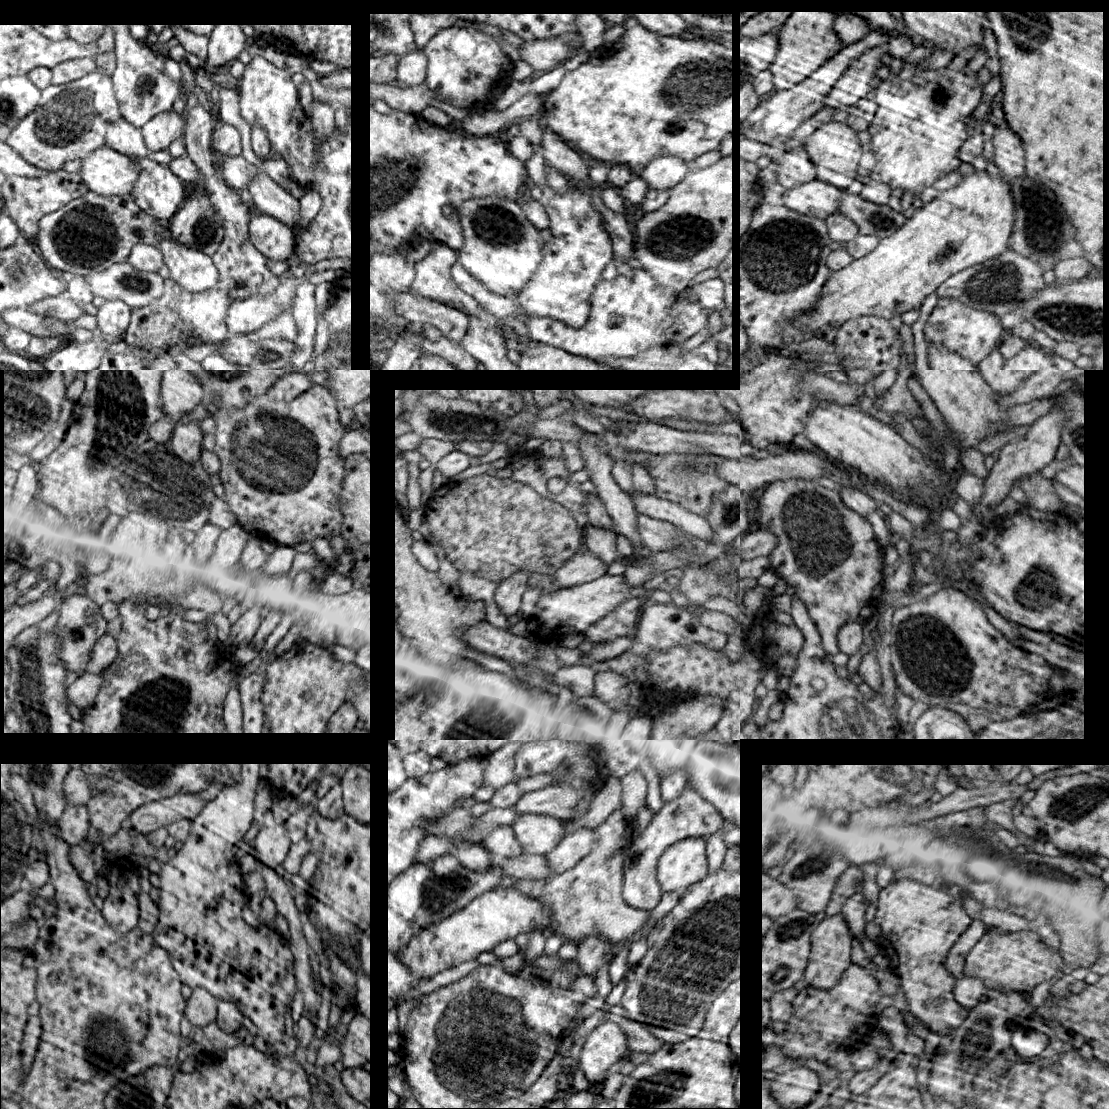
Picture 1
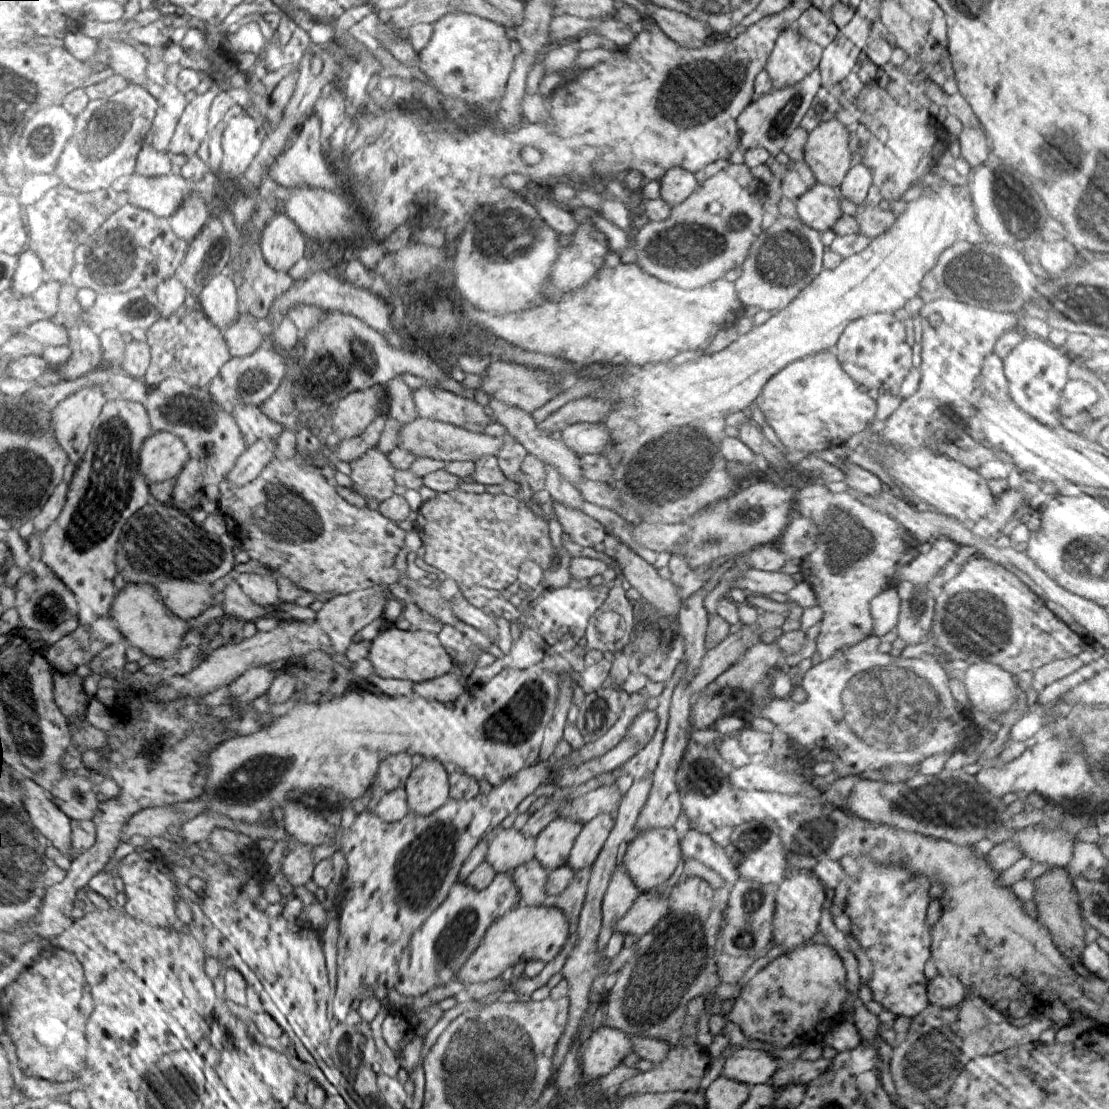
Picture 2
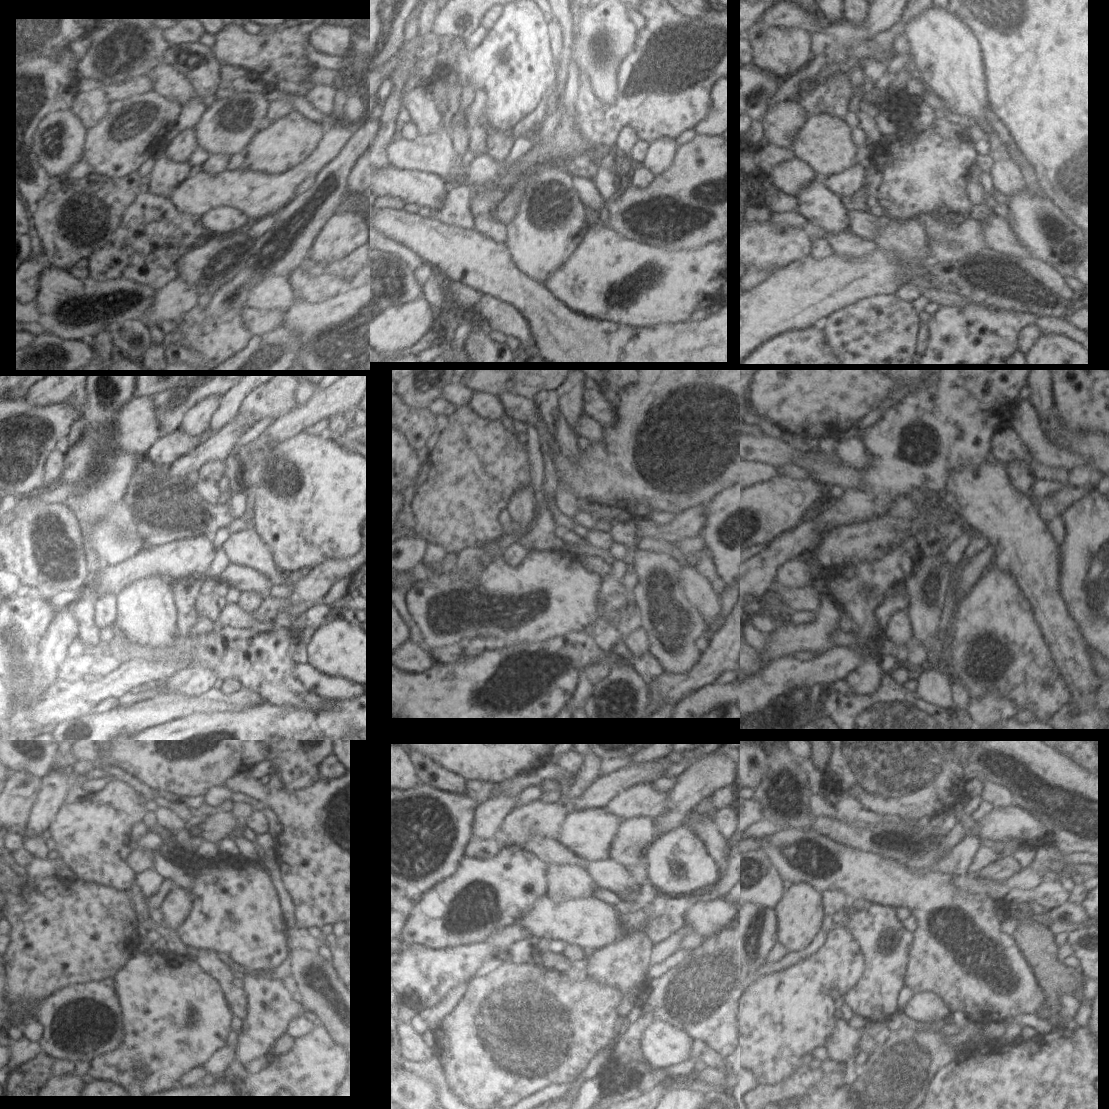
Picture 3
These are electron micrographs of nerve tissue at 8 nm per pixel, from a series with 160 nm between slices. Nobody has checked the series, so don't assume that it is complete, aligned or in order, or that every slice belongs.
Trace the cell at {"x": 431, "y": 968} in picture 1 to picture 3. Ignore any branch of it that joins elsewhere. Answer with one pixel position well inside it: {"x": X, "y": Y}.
{"x": 590, "y": 923}

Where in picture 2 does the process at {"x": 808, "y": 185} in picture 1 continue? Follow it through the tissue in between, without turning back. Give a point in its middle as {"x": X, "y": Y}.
{"x": 820, "y": 207}

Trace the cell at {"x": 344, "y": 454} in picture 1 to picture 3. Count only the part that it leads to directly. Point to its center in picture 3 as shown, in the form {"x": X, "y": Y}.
{"x": 422, "y": 375}

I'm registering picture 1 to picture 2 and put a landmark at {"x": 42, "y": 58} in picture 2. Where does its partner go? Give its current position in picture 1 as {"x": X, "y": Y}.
{"x": 11, "y": 36}

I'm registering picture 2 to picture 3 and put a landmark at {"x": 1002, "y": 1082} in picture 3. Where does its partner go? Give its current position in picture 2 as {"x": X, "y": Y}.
{"x": 1047, "y": 1076}

